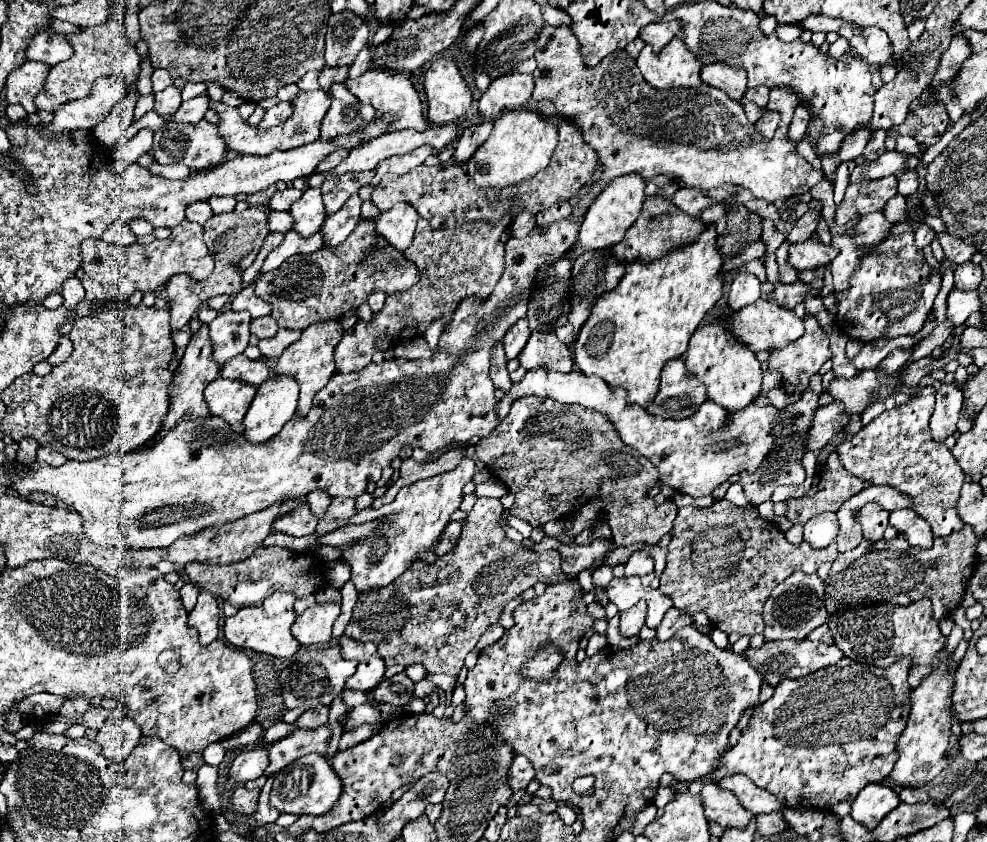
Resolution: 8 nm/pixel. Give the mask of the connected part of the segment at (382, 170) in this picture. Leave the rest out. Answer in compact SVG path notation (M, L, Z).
M422 146L422 148L416 148L414 152L408 152L408 154L402 154L402 156L392 156L392 158L386 158L382 164L378 164L376 168L376 176L372 180L372 184L376 186L384 174L406 174L410 170L414 170L416 166L420 166L426 156L434 154L434 148L430 146Z

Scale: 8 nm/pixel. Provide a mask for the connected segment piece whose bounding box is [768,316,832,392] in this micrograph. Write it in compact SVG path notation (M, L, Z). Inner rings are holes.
M808 316L804 320L806 332L800 340L784 348L782 352L770 354L770 368L780 370L782 388L794 386L796 392L804 392L810 384L810 376L816 374L826 360L832 358L828 334L820 328L816 318Z

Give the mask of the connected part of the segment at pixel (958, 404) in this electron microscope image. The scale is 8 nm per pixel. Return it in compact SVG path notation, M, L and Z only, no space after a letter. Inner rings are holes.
M942 384L936 386L936 408L930 418L930 430L936 442L944 442L948 436L956 432L956 422L960 418L962 408L962 390L956 384Z

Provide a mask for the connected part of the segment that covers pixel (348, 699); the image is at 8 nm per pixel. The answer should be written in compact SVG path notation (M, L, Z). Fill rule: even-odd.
M347 690L343 696L343 700L349 709L353 709L356 706L360 704L364 704L364 703L370 704L372 707L377 708L377 709L379 709L379 706L380 706L376 702L369 703L367 700L366 693L362 691Z

